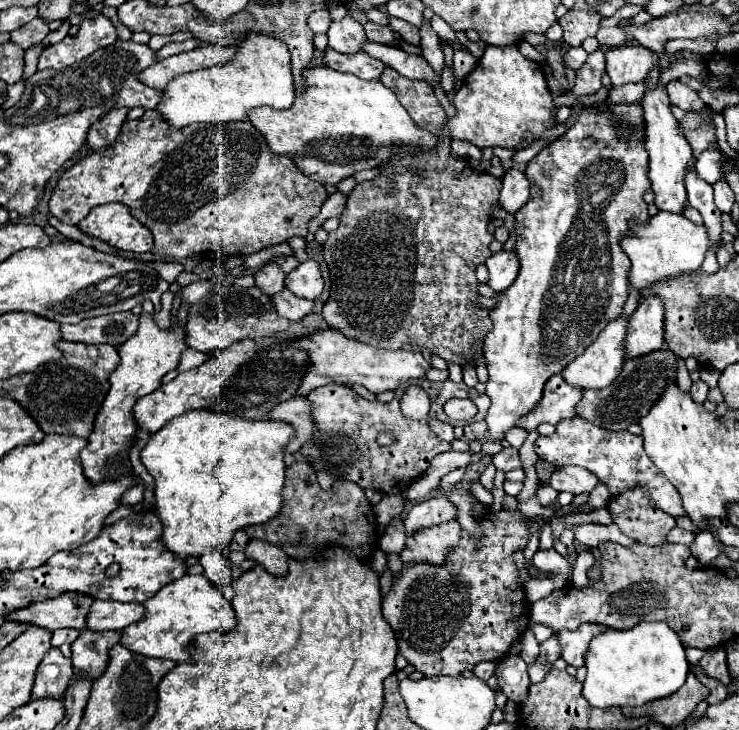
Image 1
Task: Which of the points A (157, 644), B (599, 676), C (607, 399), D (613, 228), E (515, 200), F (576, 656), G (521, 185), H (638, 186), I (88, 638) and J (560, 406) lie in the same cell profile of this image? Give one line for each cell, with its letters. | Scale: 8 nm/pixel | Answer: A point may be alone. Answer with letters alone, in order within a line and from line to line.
A
B
C
D H
E G
F
I
J

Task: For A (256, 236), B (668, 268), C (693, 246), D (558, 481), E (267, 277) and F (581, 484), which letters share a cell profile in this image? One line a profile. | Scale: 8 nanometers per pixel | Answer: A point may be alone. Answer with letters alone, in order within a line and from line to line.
A
B C
D F
E

